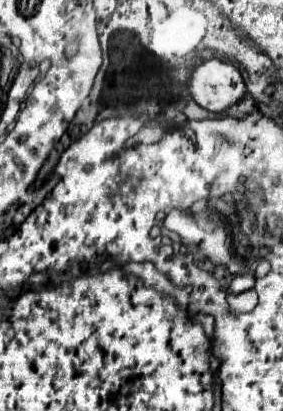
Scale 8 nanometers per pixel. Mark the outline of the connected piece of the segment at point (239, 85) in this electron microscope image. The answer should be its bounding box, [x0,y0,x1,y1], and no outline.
[187,58,245,112]

